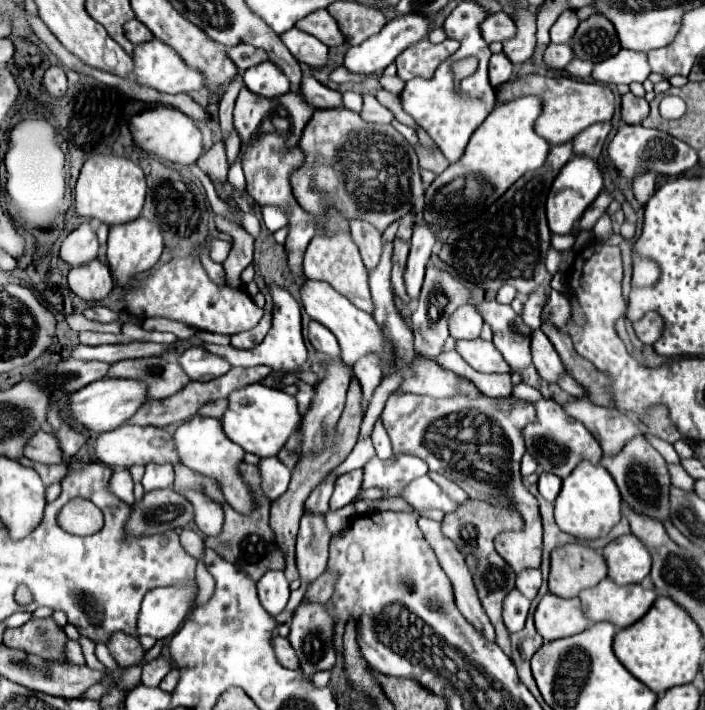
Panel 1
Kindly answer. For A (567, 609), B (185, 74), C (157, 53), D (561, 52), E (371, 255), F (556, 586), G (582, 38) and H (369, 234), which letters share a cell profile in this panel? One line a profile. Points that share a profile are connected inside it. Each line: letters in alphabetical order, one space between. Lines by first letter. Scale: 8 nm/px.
A
B C
D
E H
F
G

